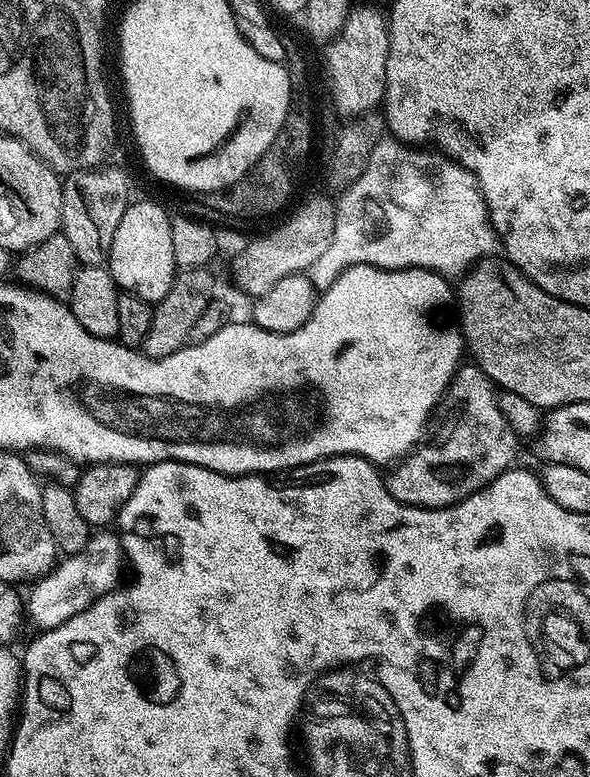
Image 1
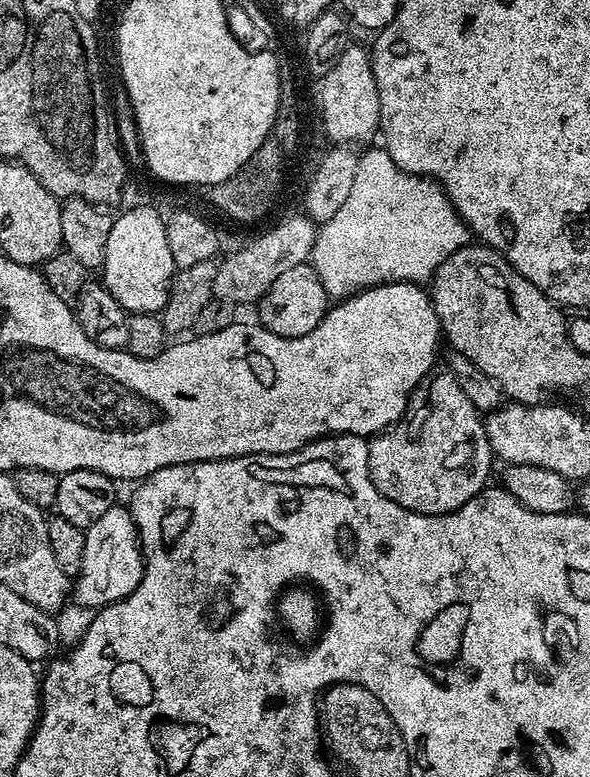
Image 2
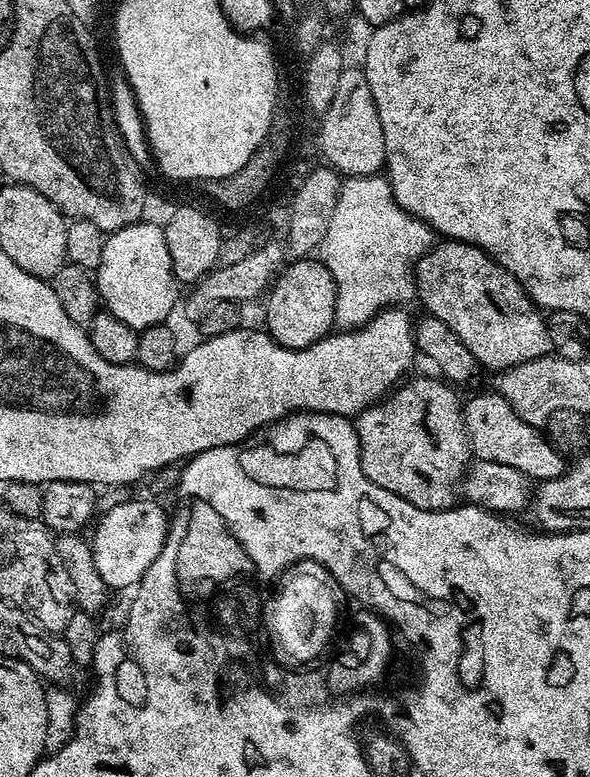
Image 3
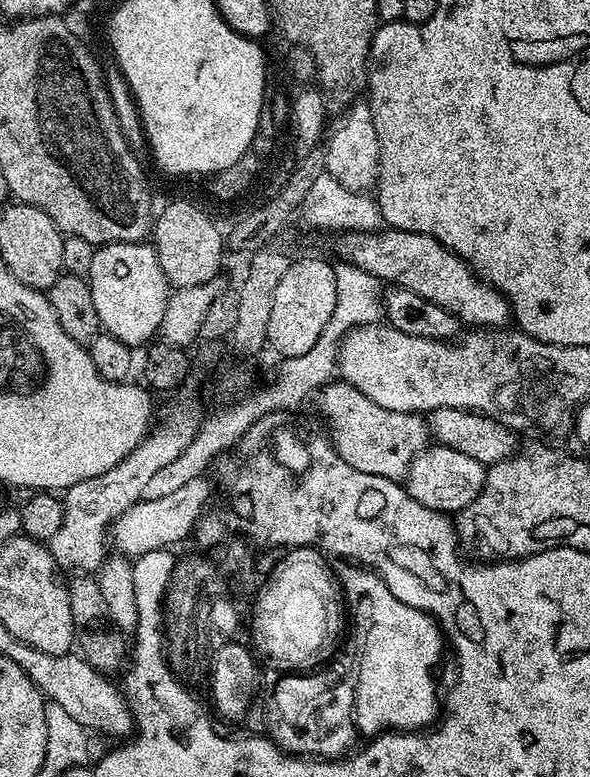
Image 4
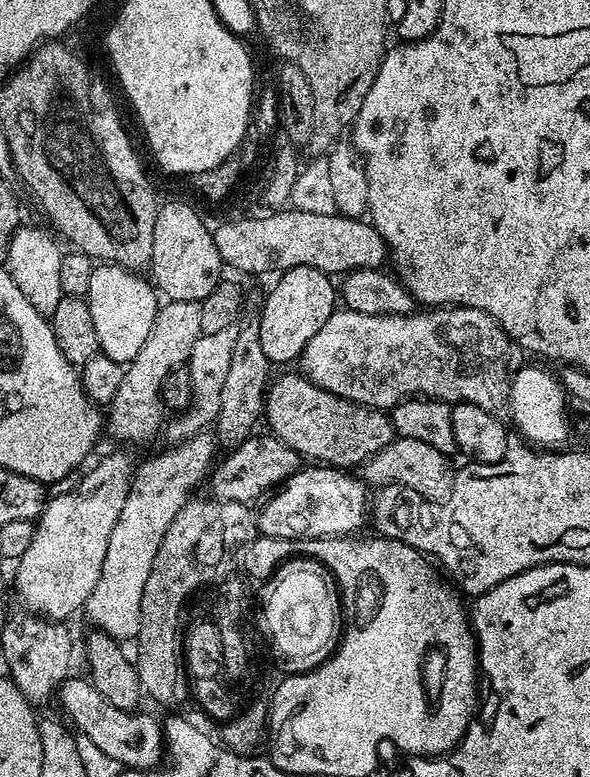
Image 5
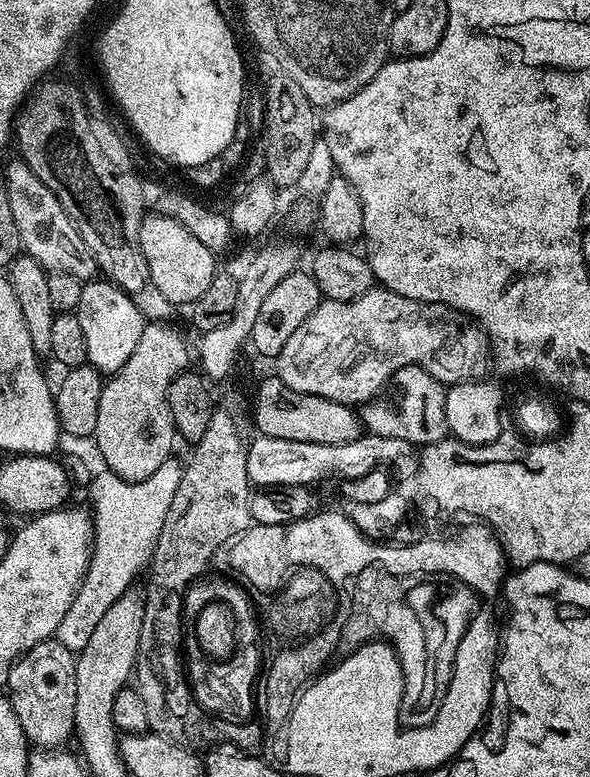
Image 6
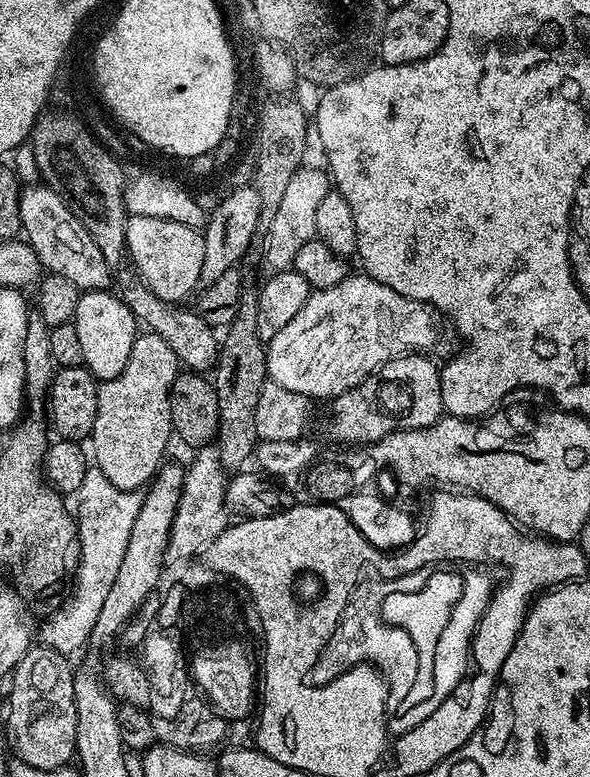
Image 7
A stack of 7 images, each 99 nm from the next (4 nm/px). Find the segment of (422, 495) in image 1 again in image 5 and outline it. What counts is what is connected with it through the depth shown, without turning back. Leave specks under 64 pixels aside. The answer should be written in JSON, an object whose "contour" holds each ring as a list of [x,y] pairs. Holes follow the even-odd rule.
{"contour":[[[280,376],[271,381],[266,389],[264,397],[263,419],[268,420],[267,431],[290,446],[301,457],[312,462],[323,462],[328,466],[335,466],[341,470],[352,470],[352,467],[363,465],[378,450],[382,450],[394,438],[394,429],[387,411],[379,408],[368,408],[364,404],[356,404],[353,400],[342,398],[338,394],[330,394],[330,390],[322,390],[314,382],[310,382],[307,376]]]}

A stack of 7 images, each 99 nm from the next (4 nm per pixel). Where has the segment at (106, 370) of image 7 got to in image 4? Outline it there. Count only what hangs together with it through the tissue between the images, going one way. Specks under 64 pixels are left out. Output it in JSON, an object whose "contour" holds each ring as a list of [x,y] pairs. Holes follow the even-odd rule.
{"contour":[[[104,242],[101,245],[96,248],[94,262],[90,262],[86,277],[90,295],[94,297],[94,310],[98,310],[100,327],[123,344],[147,345],[155,337],[152,335],[160,332],[170,291],[166,274],[162,274],[162,266],[158,266],[155,247],[148,242]]]}

